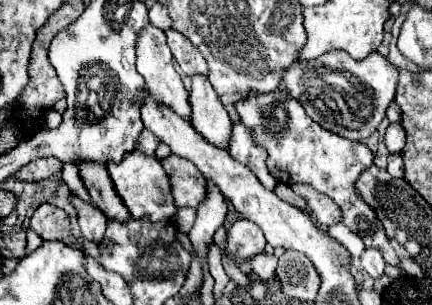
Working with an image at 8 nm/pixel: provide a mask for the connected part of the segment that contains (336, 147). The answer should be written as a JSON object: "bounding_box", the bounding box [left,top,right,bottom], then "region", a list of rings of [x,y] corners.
{"bounding_box":[234,89,400,265],"region":[[[280,89],[272,93],[248,93],[234,107],[244,127],[250,129],[256,145],[266,149],[268,153],[266,165],[276,181],[282,181],[286,185],[294,183],[312,185],[316,191],[330,197],[342,209],[342,223],[352,233],[362,237],[366,247],[378,249],[384,255],[386,263],[398,265],[400,257],[392,249],[390,239],[384,233],[384,227],[380,225],[374,209],[368,203],[364,203],[364,199],[360,197],[360,193],[356,193],[354,187],[356,177],[360,177],[360,173],[368,169],[374,159],[372,151],[364,143],[356,143],[326,131],[304,113],[300,101],[288,97],[288,93]]]}

